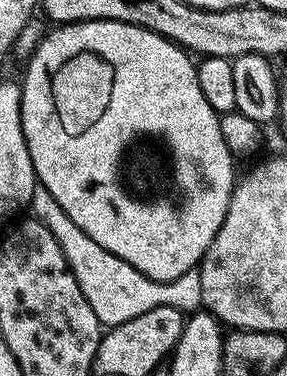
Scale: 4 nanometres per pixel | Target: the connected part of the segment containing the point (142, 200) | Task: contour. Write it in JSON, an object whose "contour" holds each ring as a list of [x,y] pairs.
{"contour":[[[97,18],[94,22],[67,22],[47,33],[33,49],[26,66],[26,79],[21,79],[22,122],[23,132],[27,140],[28,152],[31,153],[35,176],[41,189],[46,190],[68,212],[68,220],[80,228],[100,248],[108,248],[120,260],[132,264],[144,276],[153,282],[171,282],[176,276],[184,276],[184,272],[195,269],[201,263],[206,250],[212,244],[216,232],[220,232],[220,224],[224,224],[224,216],[228,212],[230,197],[234,191],[236,158],[230,153],[228,144],[221,135],[219,114],[204,100],[204,92],[200,92],[197,65],[191,55],[170,39],[156,32],[136,26],[133,22],[113,22],[110,18]]]}

